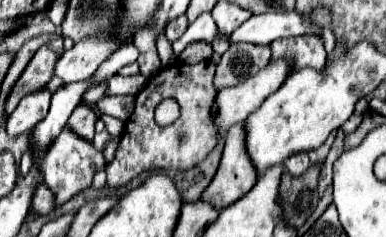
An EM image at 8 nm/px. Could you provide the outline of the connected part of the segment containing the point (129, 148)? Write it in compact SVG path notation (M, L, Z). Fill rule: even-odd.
M206 60L196 66L174 64L148 78L148 84L136 96L136 108L130 120L124 124L124 136L120 140L116 158L106 168L108 186L124 186L146 170L190 170L190 166L196 166L202 162L202 158L206 158L206 154L210 154L210 150L214 150L220 138L220 132L212 118L212 106L218 94L212 82L214 70L216 64L212 60ZM166 98L174 98L178 102L180 118L170 126L158 126L154 120L154 110Z

